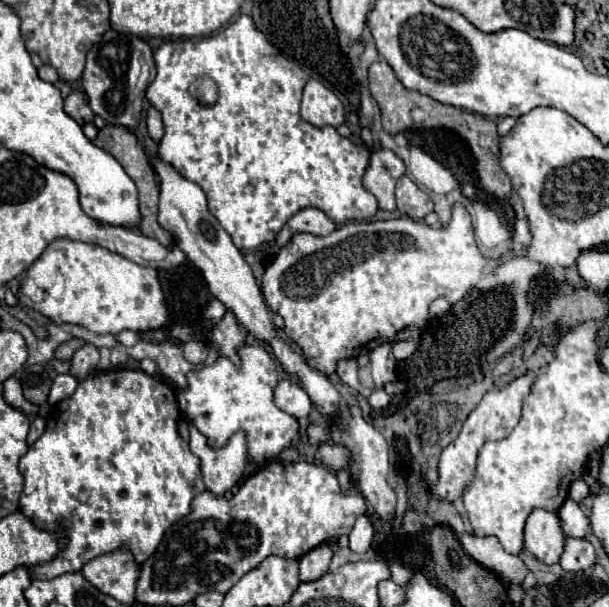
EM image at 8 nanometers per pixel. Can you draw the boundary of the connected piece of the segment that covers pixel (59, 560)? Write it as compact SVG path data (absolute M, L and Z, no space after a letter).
M121 369L87 377L75 393L53 405L47 415L45 433L29 447L19 461L25 479L19 511L47 533L63 533L67 545L47 563L29 567L31 579L53 579L63 573L79 571L91 559L127 549L141 565L161 543L169 525L191 511L191 501L205 491L199 459L189 451L177 431L179 407L175 393L161 379L143 371Z

